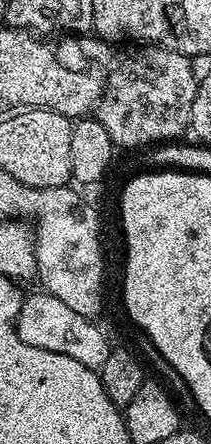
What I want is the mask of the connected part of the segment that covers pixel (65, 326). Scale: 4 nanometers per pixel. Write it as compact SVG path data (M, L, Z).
M48 293L41 295L26 294L21 300L21 311L17 315L16 328L19 341L27 345L35 345L35 349L47 349L51 353L63 353L63 357L75 357L88 367L99 369L103 361L107 361L111 344L105 335L96 327L94 320L88 315L75 313L75 309L63 305L59 297Z

